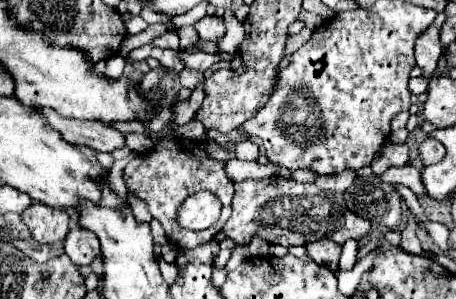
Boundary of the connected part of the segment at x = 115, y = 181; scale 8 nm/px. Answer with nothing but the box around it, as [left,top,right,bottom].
[106,151,139,206]

